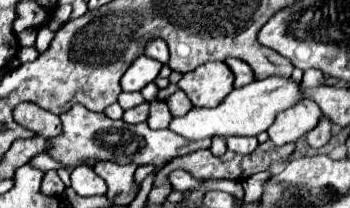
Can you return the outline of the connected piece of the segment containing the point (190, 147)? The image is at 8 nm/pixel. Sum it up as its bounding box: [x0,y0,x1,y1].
[49,104,211,170]

